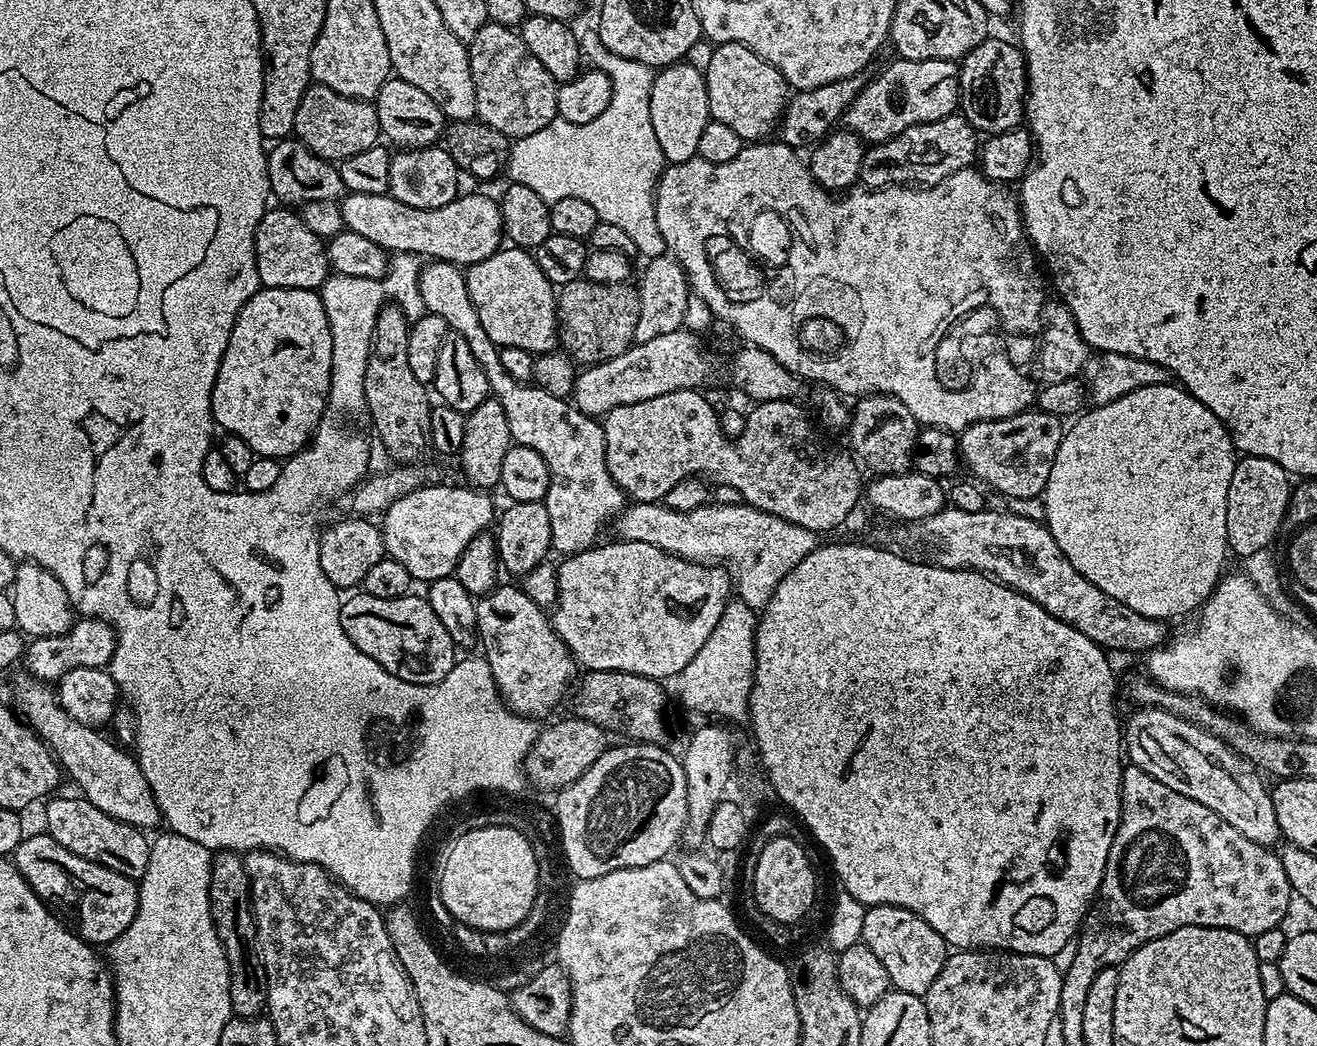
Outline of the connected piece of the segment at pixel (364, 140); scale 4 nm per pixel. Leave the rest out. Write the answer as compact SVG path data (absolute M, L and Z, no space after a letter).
M313 83L306 94L302 94L292 130L295 139L306 145L315 156L333 162L350 158L350 154L362 154L362 150L370 150L370 146L374 146L382 136L373 101L355 100L318 83Z

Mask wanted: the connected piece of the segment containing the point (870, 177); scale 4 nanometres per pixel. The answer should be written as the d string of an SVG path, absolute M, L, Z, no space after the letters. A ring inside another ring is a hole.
M962 114L938 118L938 122L915 124L902 134L891 136L881 144L873 144L862 158L859 183L865 189L889 186L927 186L950 178L963 168L971 168L978 160L978 133Z

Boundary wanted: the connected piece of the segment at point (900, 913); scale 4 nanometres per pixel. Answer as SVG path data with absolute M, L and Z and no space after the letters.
M873 904L865 907L862 918L862 942L870 950L874 950L874 955L878 957L878 962L886 969L889 985L897 992L914 994L923 998L934 986L934 978L942 974L942 966L947 962L950 955L950 945L934 930L934 926L926 926L918 914L906 910L902 906L886 906L885 904Z

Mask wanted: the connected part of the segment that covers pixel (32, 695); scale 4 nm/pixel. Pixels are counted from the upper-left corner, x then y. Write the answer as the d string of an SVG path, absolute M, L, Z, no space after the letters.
M23 674L13 682L12 696L16 699L14 708L17 713L26 721L29 728L52 749L61 769L65 773L72 775L72 780L81 788L83 799L90 801L94 806L98 806L98 810L102 810L102 814L110 814L110 818L118 818L118 822L126 822L130 826L141 830L149 830L157 823L161 823L160 807L154 798L154 794L150 790L150 782L146 782L146 778L140 769L140 763L137 762L135 755L131 751L123 752L120 748L115 748L106 737L97 729L87 728L78 722L74 722L74 718L70 718L70 714L66 714L66 710L60 707L60 701L53 689L46 686L45 681L37 680L31 674Z

